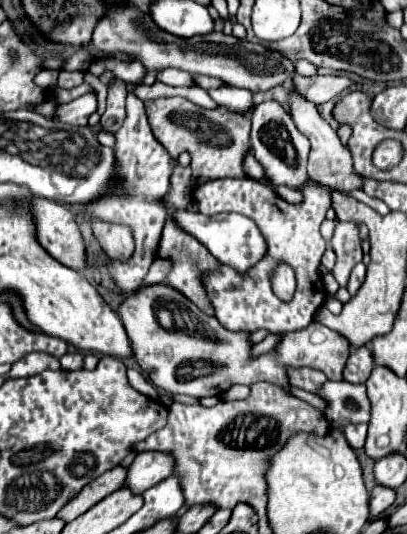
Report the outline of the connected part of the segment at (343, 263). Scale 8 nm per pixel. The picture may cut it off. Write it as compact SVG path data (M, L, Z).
M339 221L331 239L331 247L337 255L337 263L333 267L333 277L337 279L337 283L341 287L347 287L351 269L361 261L363 253L361 253L361 237L359 237L359 229L355 223L345 223Z

